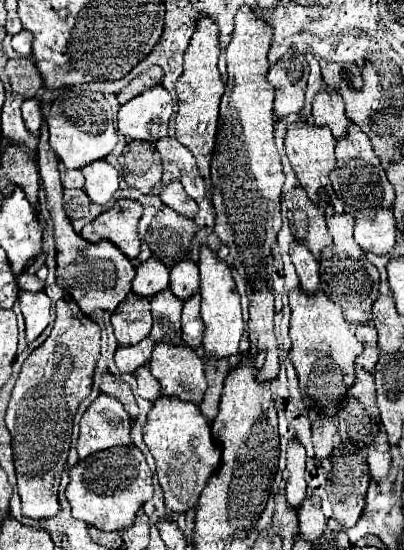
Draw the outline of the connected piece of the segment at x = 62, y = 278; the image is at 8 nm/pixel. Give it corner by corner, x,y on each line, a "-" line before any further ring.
42,120
40,128
40,142
38,142
38,170
42,178
42,186
46,188
46,198
48,198
48,210
52,214
54,222
54,238
56,238
56,280
58,286
62,286
68,296
72,296
80,310
84,314
92,314
96,310
108,310
114,312
118,304
128,296
132,290
132,278
136,274
132,262
112,244
106,240
100,240
96,244
86,242
80,238
74,230
70,220
66,218
66,212
62,210
62,184
60,184
60,172
58,172
58,160
54,150
48,146
48,126
46,120

